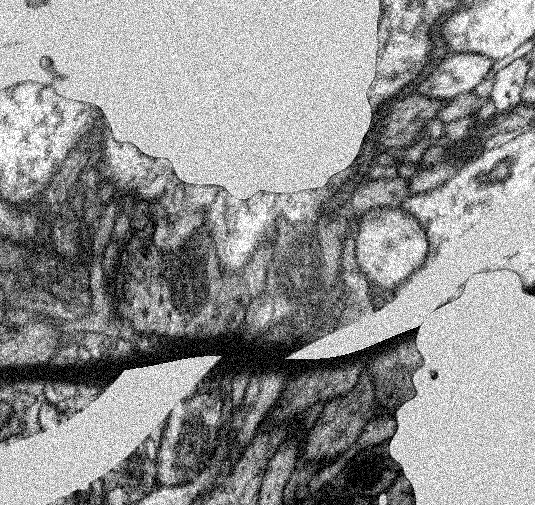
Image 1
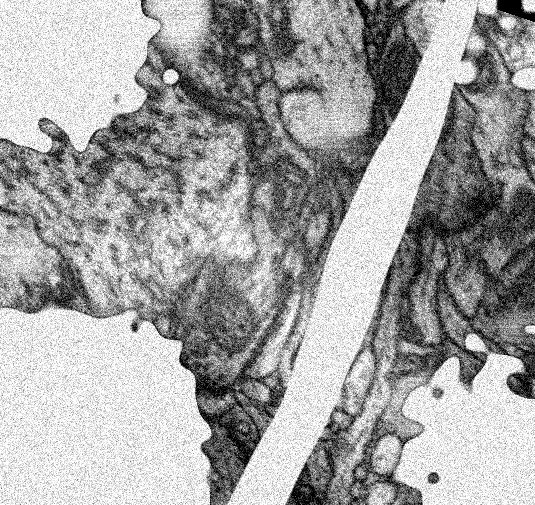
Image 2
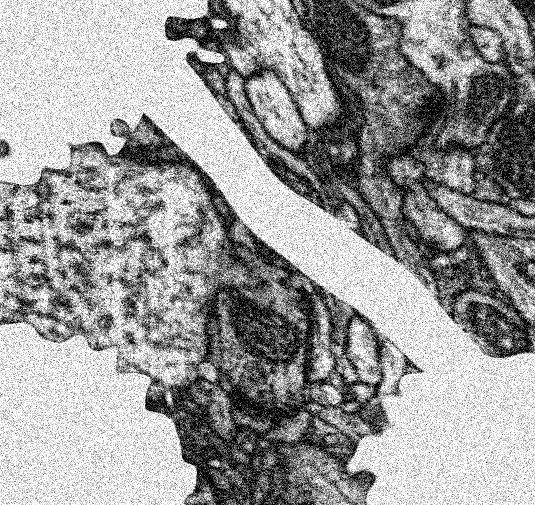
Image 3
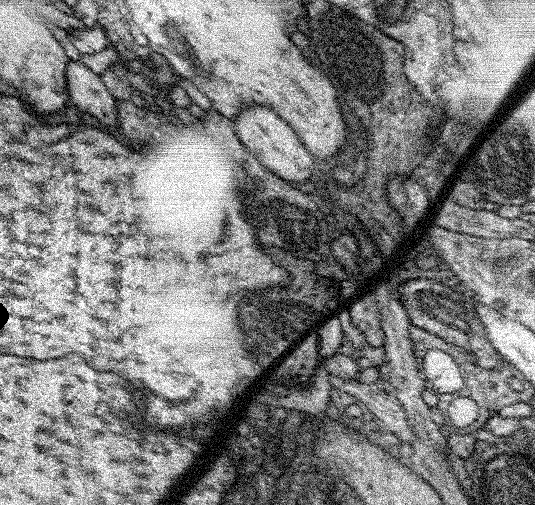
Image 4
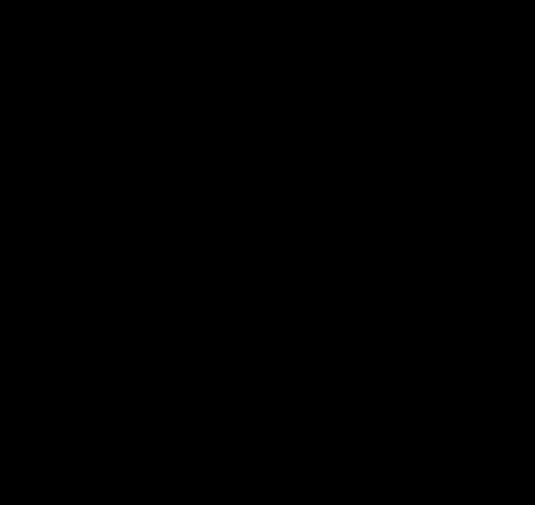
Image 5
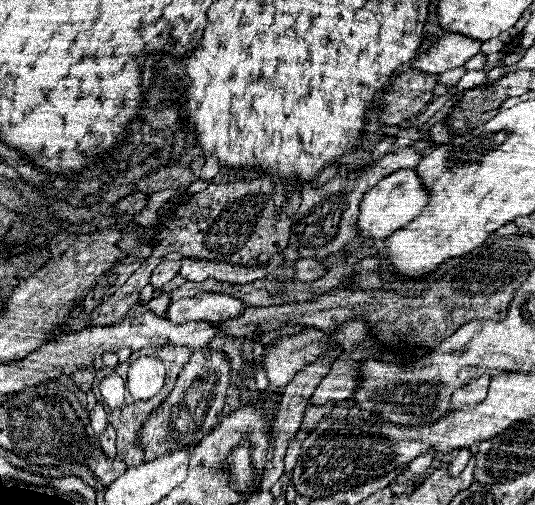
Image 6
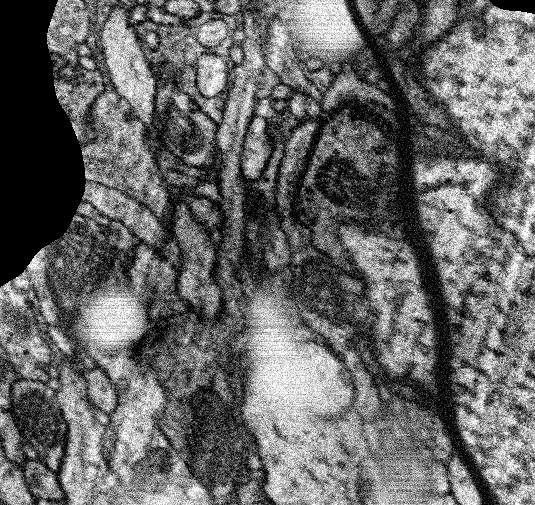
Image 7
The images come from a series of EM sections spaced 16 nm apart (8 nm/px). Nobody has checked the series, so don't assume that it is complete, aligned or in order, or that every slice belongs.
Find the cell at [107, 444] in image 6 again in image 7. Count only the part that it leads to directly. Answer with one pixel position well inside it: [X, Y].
[156, 15]

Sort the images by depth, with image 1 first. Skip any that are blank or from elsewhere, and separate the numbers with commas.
1, 7, 4, 2, 3, 6

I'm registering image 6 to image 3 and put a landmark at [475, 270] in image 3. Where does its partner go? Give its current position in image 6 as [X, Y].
[247, 386]

